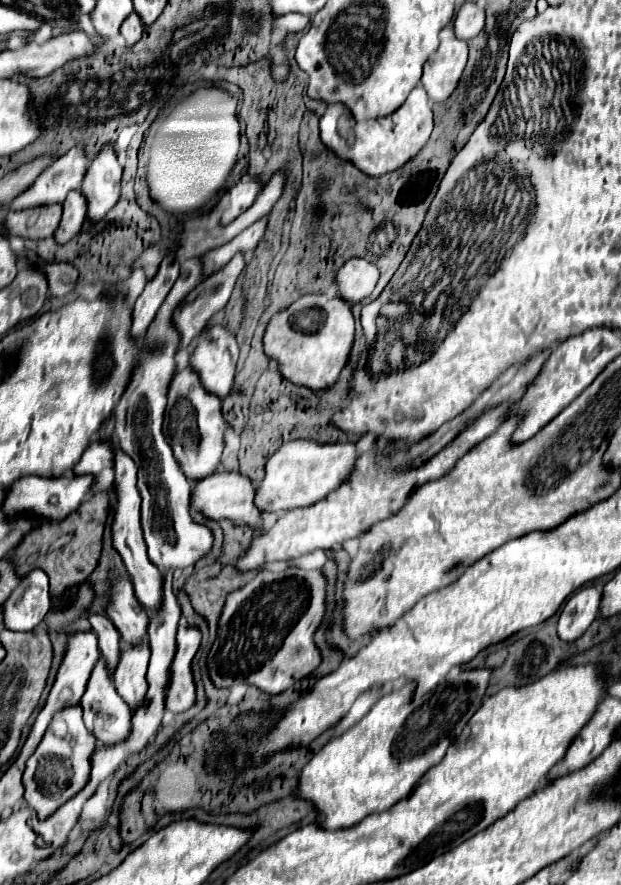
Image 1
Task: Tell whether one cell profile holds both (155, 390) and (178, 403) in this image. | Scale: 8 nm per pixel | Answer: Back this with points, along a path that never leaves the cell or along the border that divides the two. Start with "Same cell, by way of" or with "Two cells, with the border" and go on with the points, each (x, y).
Two cells, with the border (177, 371), (172, 379), (168, 393), (164, 433), (166, 434), (167, 442), (170, 443), (173, 449), (177, 462), (179, 462), (183, 472), (191, 482)

